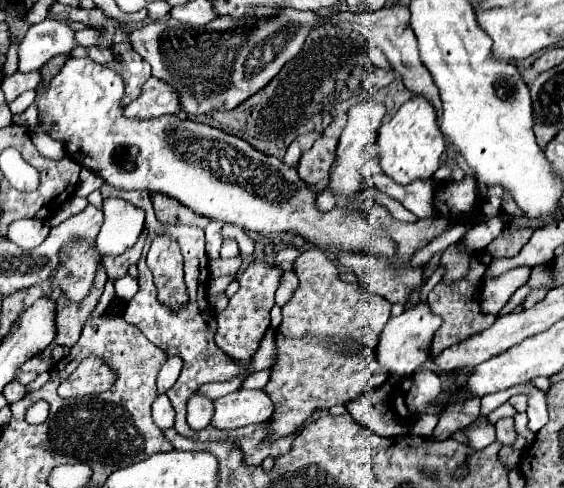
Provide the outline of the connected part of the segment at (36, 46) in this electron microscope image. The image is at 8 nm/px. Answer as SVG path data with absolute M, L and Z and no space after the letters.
M46 18L26 32L18 50L18 70L34 72L40 70L50 58L58 54L70 54L78 46L74 30L60 20Z

